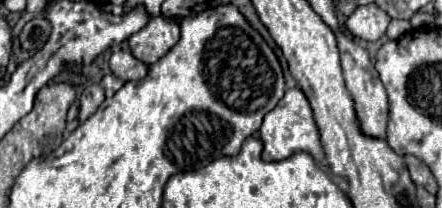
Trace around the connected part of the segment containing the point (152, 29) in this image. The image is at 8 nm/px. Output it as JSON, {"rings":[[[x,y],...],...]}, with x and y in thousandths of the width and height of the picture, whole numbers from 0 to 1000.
{"rings":[[[367,77],[339,87],[339,106],[290,183],[299,260],[326,308],[357,298],[407,192],[407,135],[398,106]]]}

